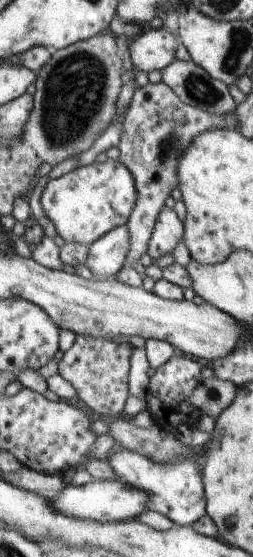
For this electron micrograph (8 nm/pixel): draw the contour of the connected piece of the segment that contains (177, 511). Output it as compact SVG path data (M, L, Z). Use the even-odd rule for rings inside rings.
M115 446L104 460L112 468L116 478L120 478L126 486L132 486L148 496L149 510L163 514L174 525L191 527L192 524L196 524L196 520L206 515L201 476L198 476L198 468L190 456L182 456L170 464L158 464L138 452L130 452L127 448Z

